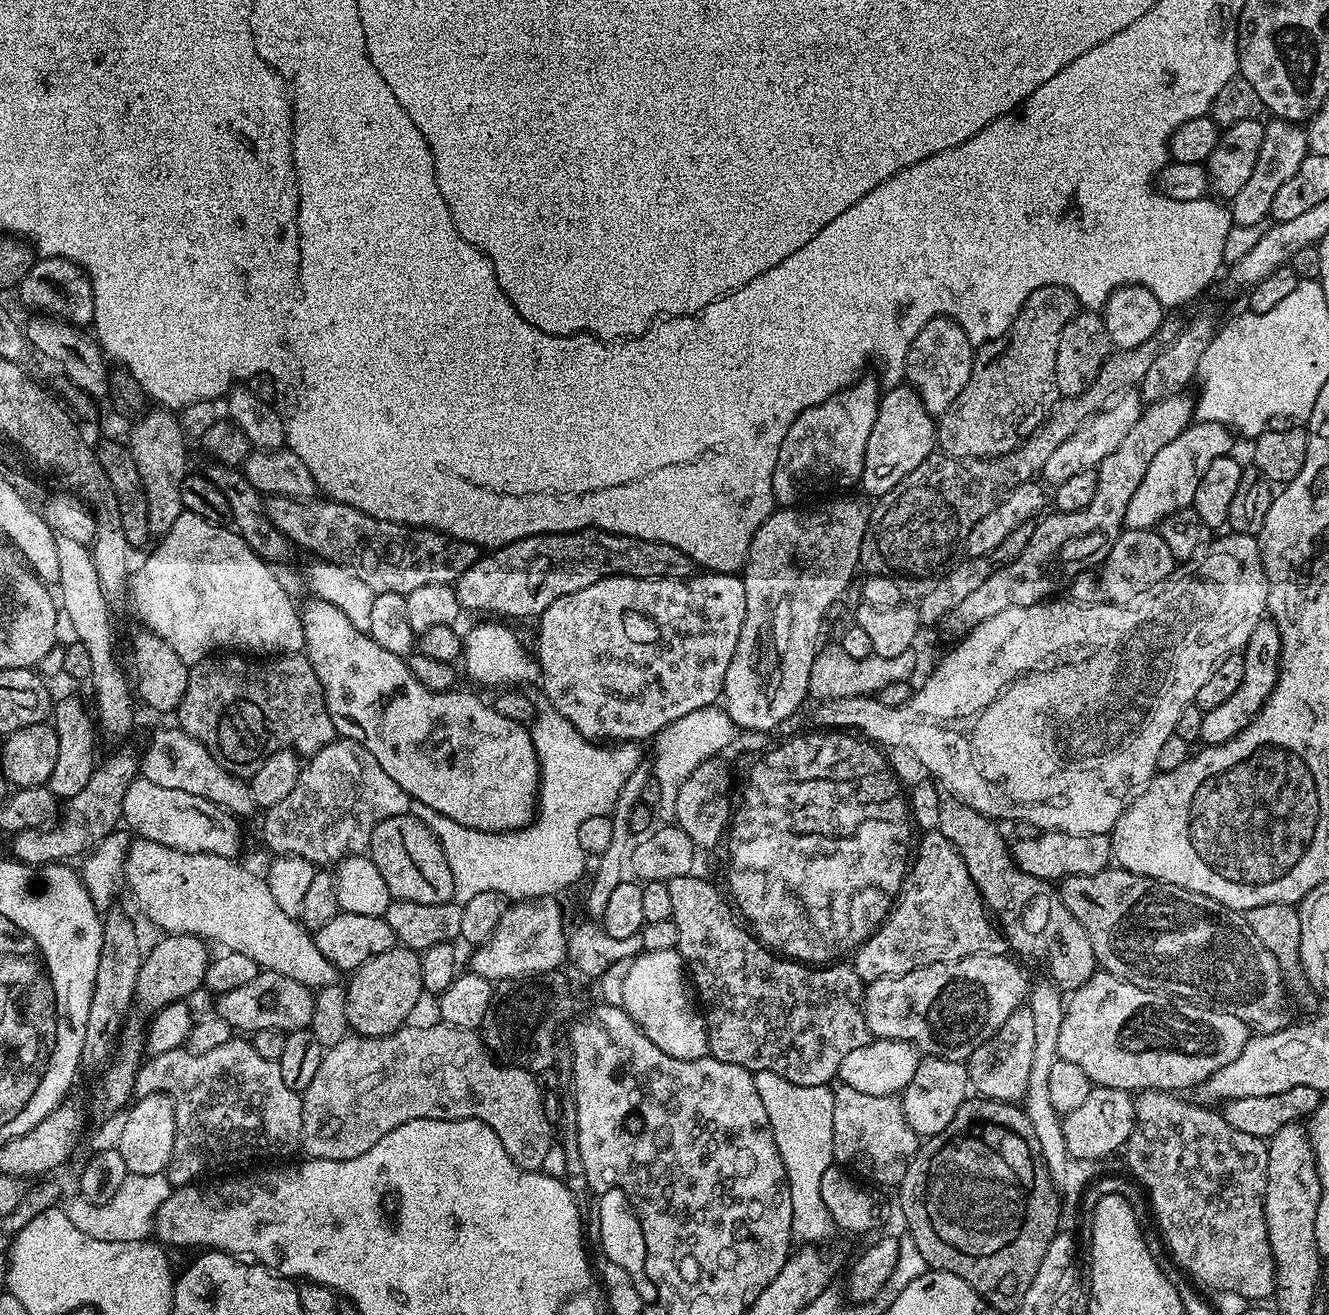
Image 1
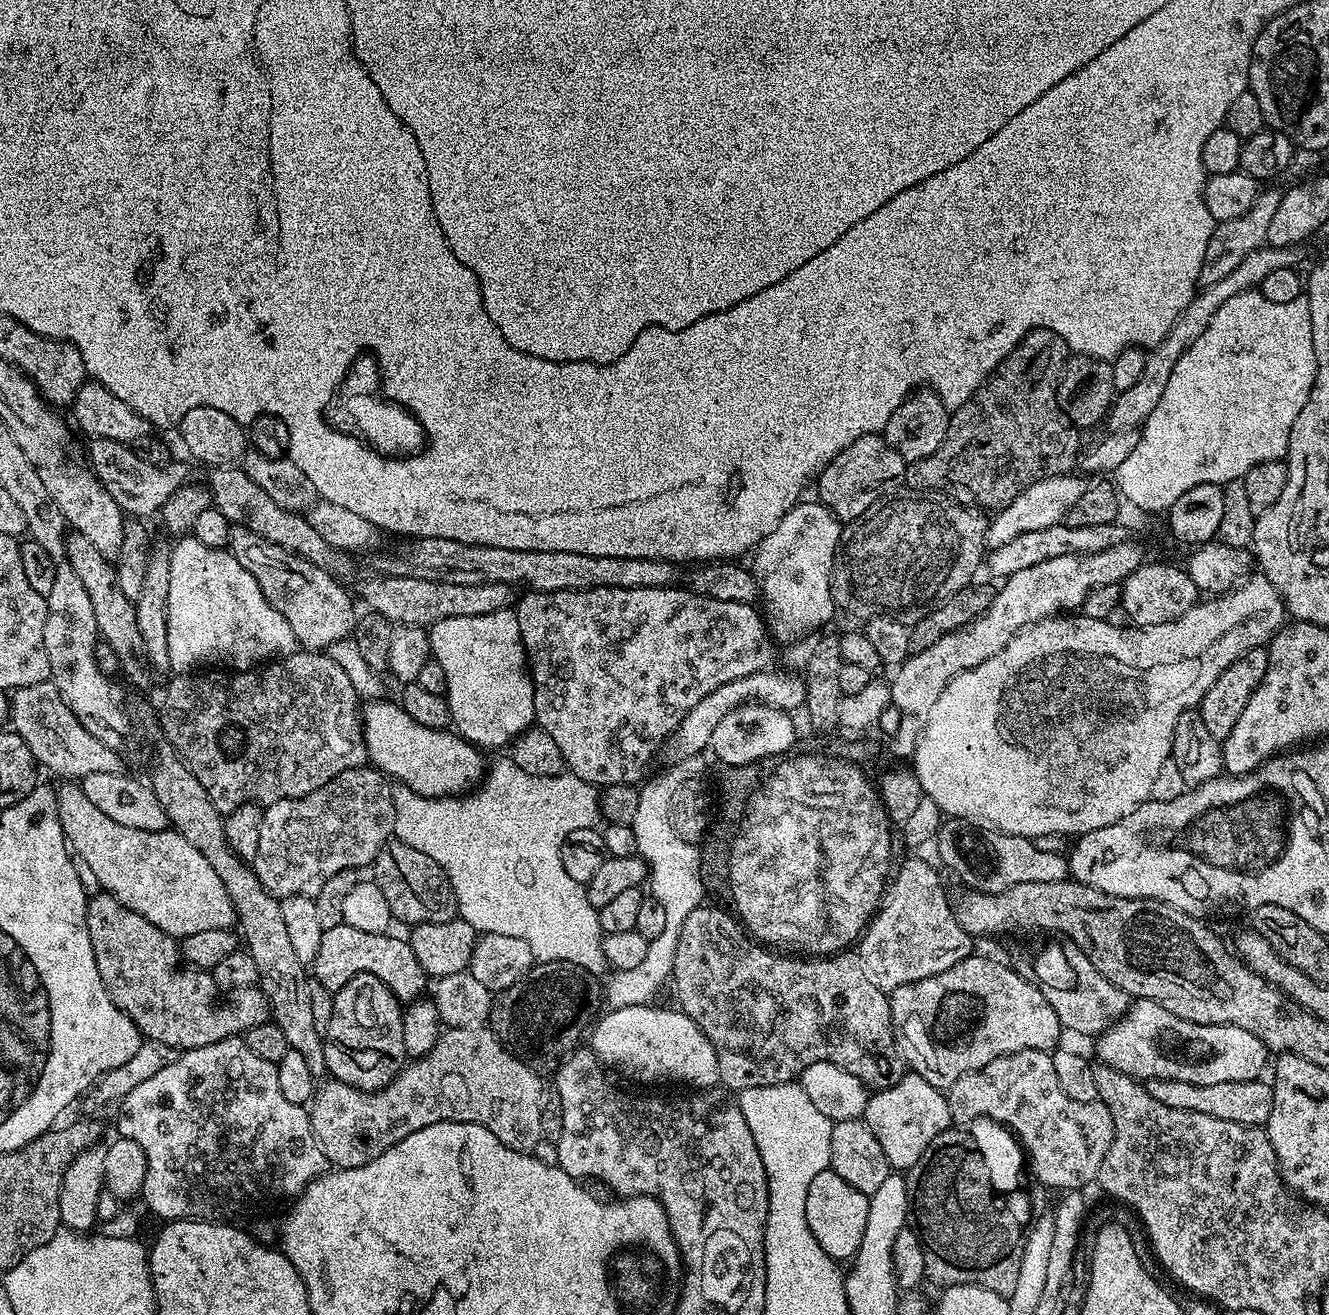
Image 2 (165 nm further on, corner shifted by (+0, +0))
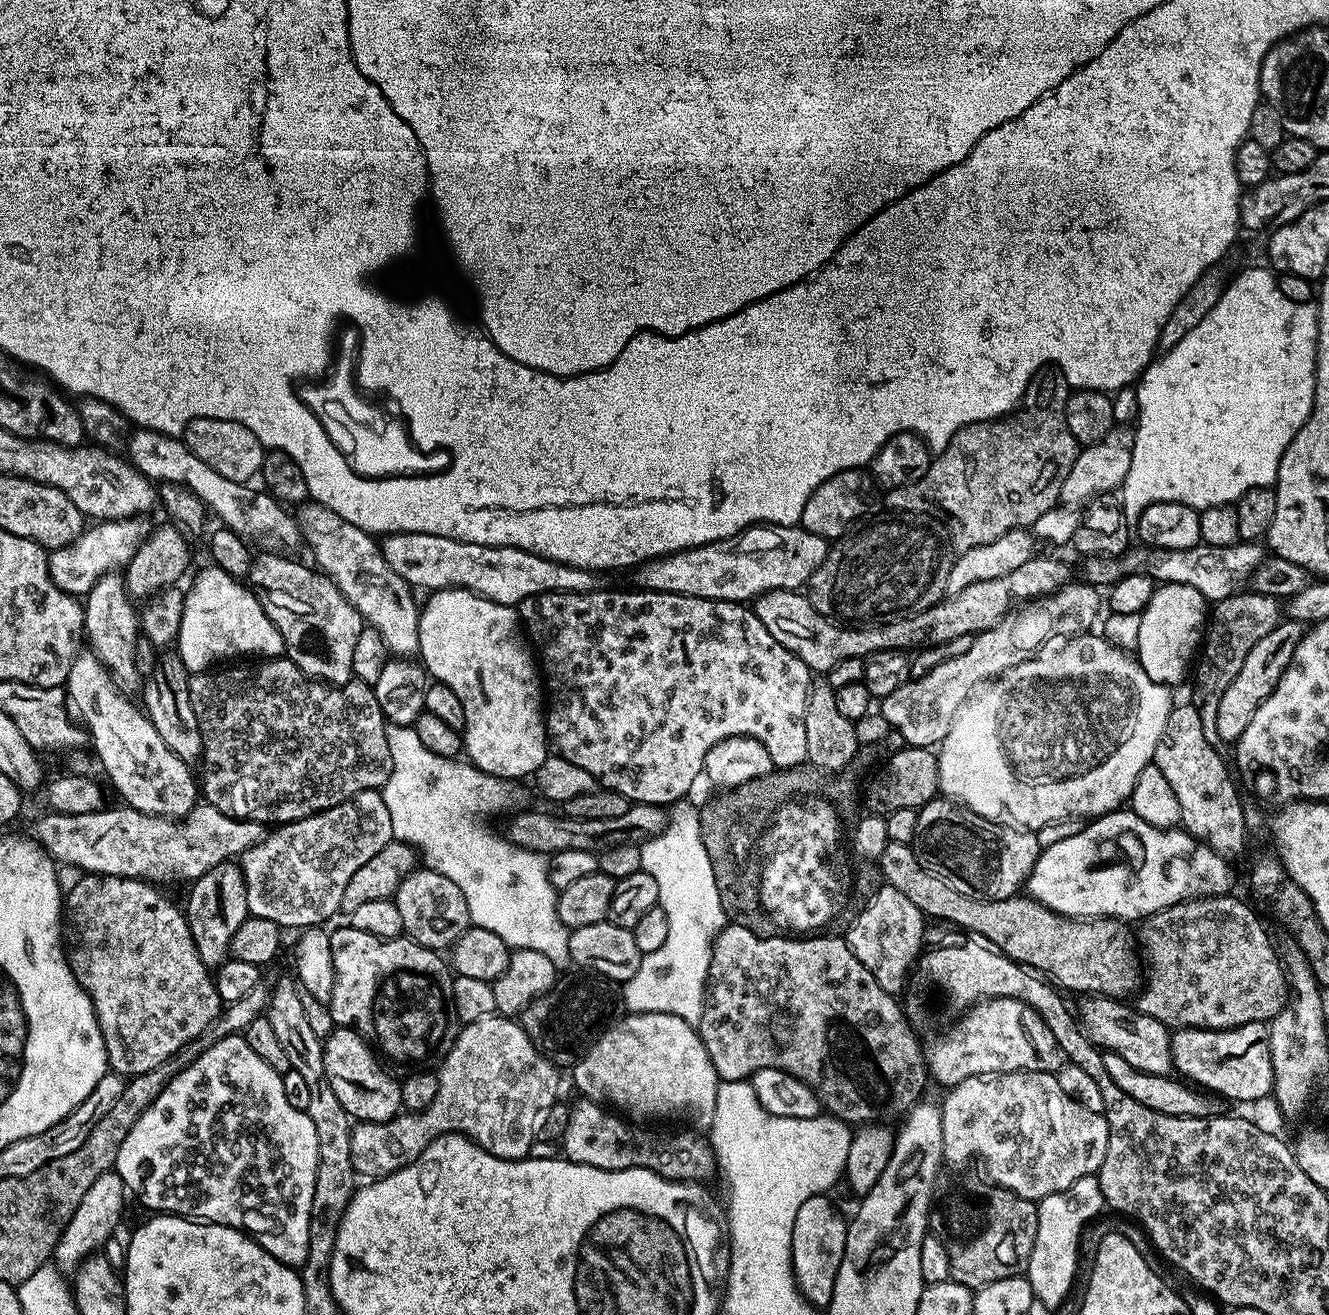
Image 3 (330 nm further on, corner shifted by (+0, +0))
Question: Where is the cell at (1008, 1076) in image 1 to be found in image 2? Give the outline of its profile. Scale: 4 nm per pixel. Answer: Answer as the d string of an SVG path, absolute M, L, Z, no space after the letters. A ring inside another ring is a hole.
M1031 1048L994 1058L994 1062L986 1062L986 1066L970 1074L962 1074L962 1078L948 1085L946 1095L948 1109L957 1125L963 1126L981 1118L996 1120L1005 1125L1020 1141L1030 1172L1046 1187L1080 1190L1083 1189L1083 1184L1088 1184L1091 1180L1093 1183L1099 1177L1102 1158L1106 1158L1106 1150L1110 1150L1110 1142L1114 1138L1114 1122L1110 1118L1110 1110L1106 1110L1106 1106L1099 1102L1074 1102L1074 1098L1067 1096L1062 1086L1058 1086L1058 1074L1054 1074L1049 1053Z

